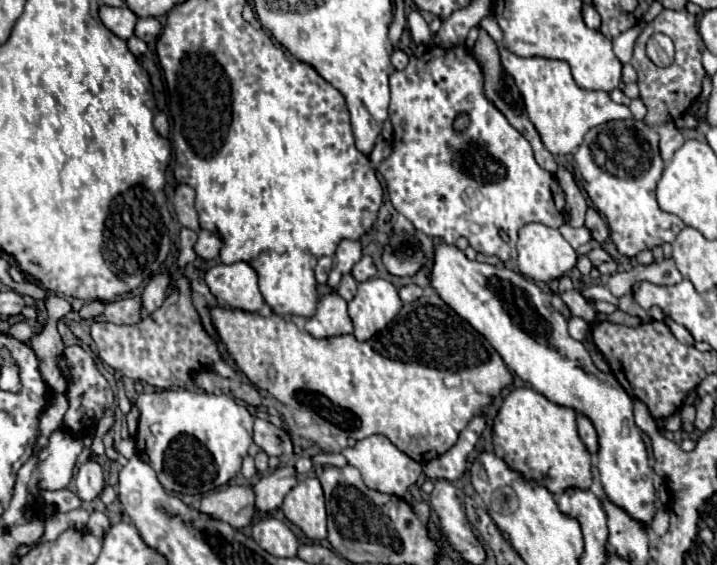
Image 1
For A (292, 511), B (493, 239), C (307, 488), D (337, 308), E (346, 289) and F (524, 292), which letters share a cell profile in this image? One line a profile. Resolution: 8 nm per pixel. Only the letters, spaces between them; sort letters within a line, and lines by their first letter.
A C
B
D
E
F

